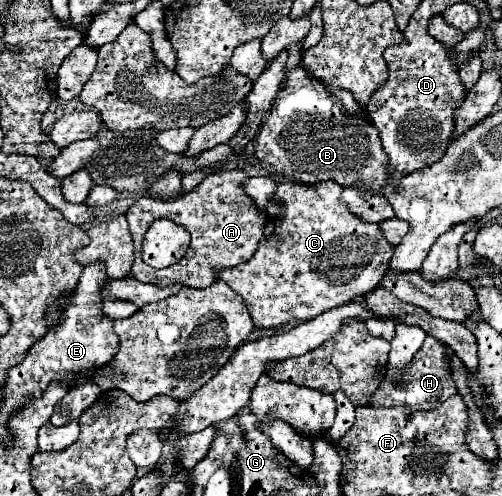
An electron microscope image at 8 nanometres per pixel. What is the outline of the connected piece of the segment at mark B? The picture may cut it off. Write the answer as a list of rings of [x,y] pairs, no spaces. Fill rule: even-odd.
[[[302,67],[292,69],[284,89],[278,91],[270,115],[256,137],[254,155],[264,169],[308,185],[330,179],[348,187],[360,181],[366,183],[360,189],[380,193],[390,179],[388,157],[384,155],[376,127],[370,121],[356,123],[356,119],[342,115],[340,103],[332,99],[320,81],[310,79]]]

